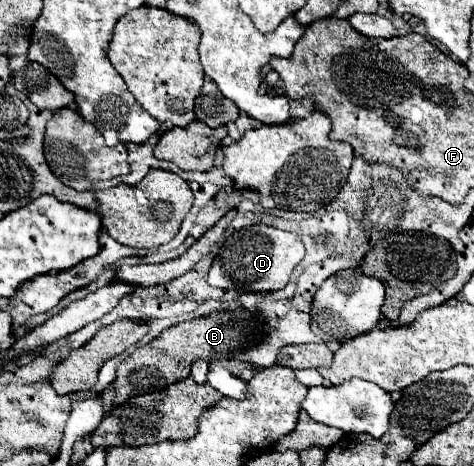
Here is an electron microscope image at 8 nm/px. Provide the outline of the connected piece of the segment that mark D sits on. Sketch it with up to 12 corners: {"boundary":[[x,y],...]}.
{"boundary":[[266,224],[234,232],[208,282],[280,290],[304,258],[296,234]]}

